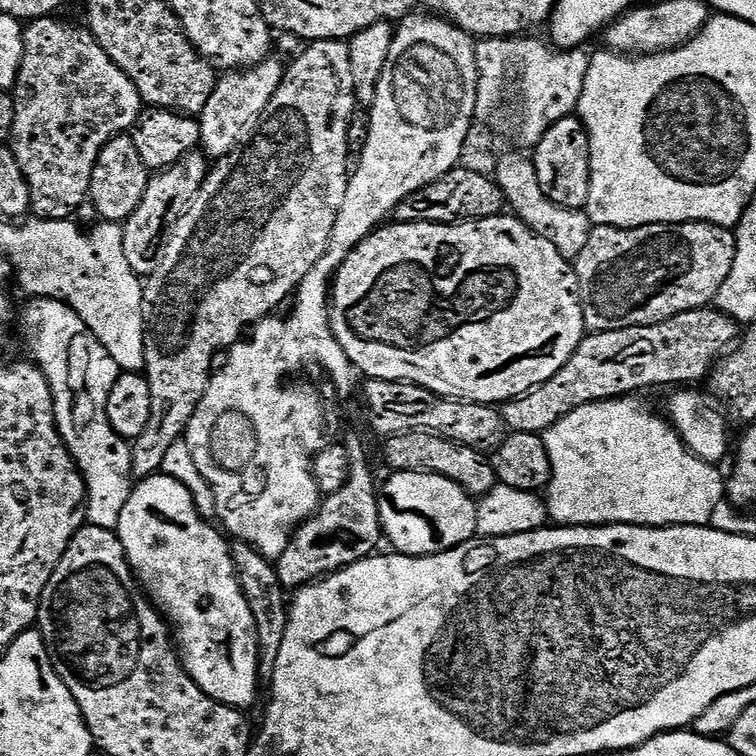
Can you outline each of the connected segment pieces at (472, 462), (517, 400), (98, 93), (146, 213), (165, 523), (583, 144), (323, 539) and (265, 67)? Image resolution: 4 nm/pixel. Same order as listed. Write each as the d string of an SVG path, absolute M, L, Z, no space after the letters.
M407 432L387 437L383 441L384 460L392 472L421 472L422 474L438 474L442 478L450 478L462 486L473 498L485 496L494 490L498 483L492 461L485 453L470 450L465 444L455 444L445 436L436 432Z
M709 306L707 308L699 308L698 310L690 310L686 314L678 314L674 318L670 318L661 324L654 326L638 326L637 328L623 328L622 330L610 330L609 332L594 332L585 335L584 341L578 346L578 350L566 362L566 366L562 366L562 370L558 370L558 374L554 374L554 378L550 378L544 384L540 384L537 388L527 392L525 396L516 396L513 400L507 400L502 406L502 415L504 418L505 429L509 433L525 432L526 434L543 434L546 430L550 430L550 426L554 426L562 418L566 418L566 414L570 414L574 410L578 410L587 404L594 402L602 402L603 400L619 400L622 396L630 396L640 394L643 388L664 388L667 384L676 384L672 386L696 386L700 379L707 377L712 369L716 367L717 360L725 355L737 343L738 337L741 335L742 328L737 321L731 320L724 312L719 312L716 307Z
M55 15L43 16L37 20L31 21L24 30L24 53L22 54L22 66L18 70L16 87L11 89L14 98L14 130L10 147L14 158L18 158L18 166L22 166L22 174L26 178L26 186L30 186L31 211L37 217L42 219L67 220L71 217L84 201L88 200L88 191L90 190L90 178L94 174L94 166L98 162L98 154L102 154L102 146L106 142L113 140L115 136L125 135L129 130L135 128L137 120L142 111L142 101L134 82L118 70L116 63L102 50L102 46L93 38L91 31L87 27L79 28L76 24L67 24L64 20L56 20Z
M197 150L186 153L179 164L157 171L149 179L146 194L142 194L142 202L138 202L138 210L134 210L134 214L130 214L130 218L122 224L126 259L138 277L147 278L156 271L166 243L166 234L171 233L172 227L179 222L182 214L186 214L194 198L198 198L209 171L209 157Z
M157 474L133 487L114 531L120 537L132 575L149 601L166 617L179 648L178 655L192 680L219 704L248 710L256 700L260 674L254 618L236 577L229 541L219 527L212 527L216 526L199 516L190 490L170 476Z
M579 115L562 118L546 131L532 156L538 182L552 202L563 208L587 209L590 198L590 142Z
M356 436L343 437L342 443L350 458L348 481L338 494L324 496L307 522L296 529L290 538L286 550L282 550L279 560L275 561L278 582L285 590L299 590L308 584L340 572L373 555L382 544L384 527L380 524L380 492L378 480L372 477L372 468L368 465L368 452Z
M269 58L252 68L229 71L217 79L214 94L210 94L210 102L206 102L204 111L198 116L200 143L209 157L228 156L251 137L257 124L264 118L266 106L270 106L270 98L274 98L278 86L284 80L285 71L285 61Z

